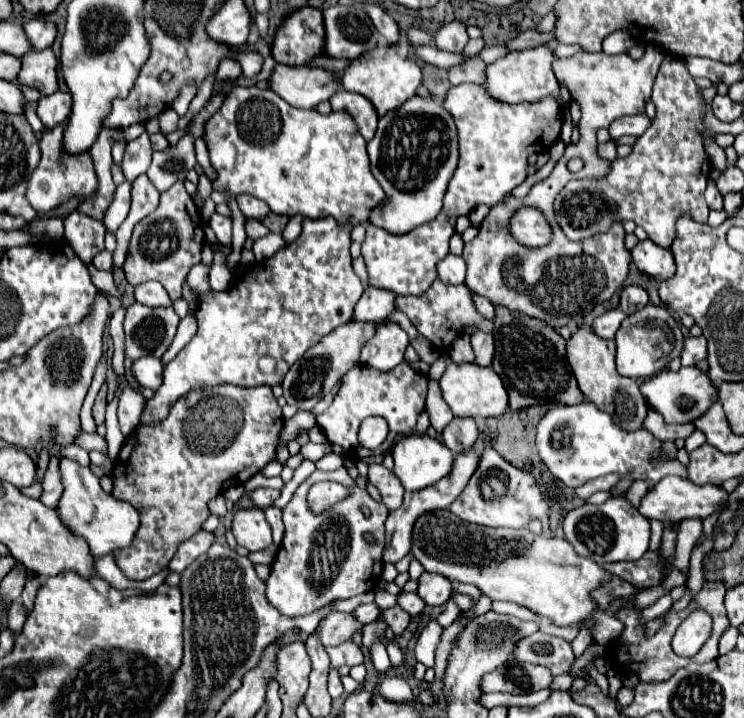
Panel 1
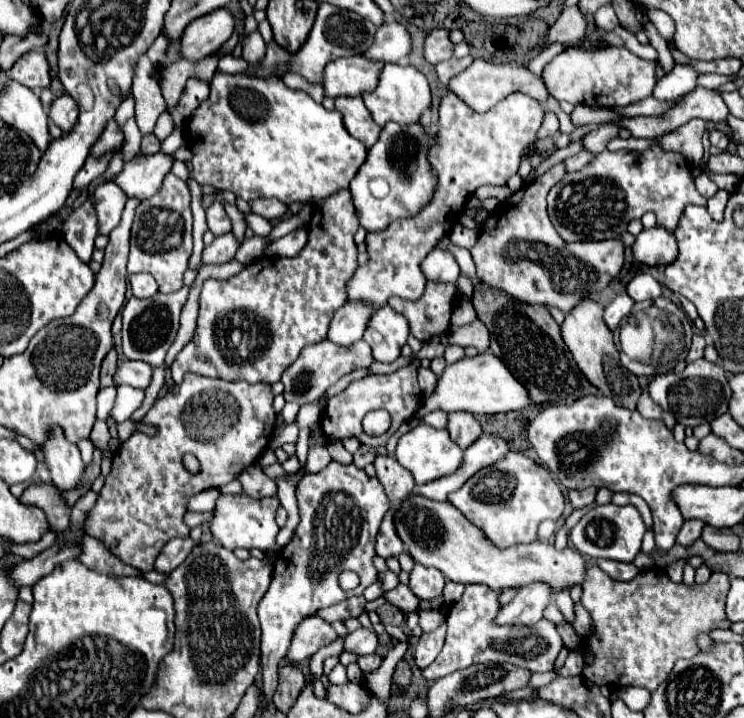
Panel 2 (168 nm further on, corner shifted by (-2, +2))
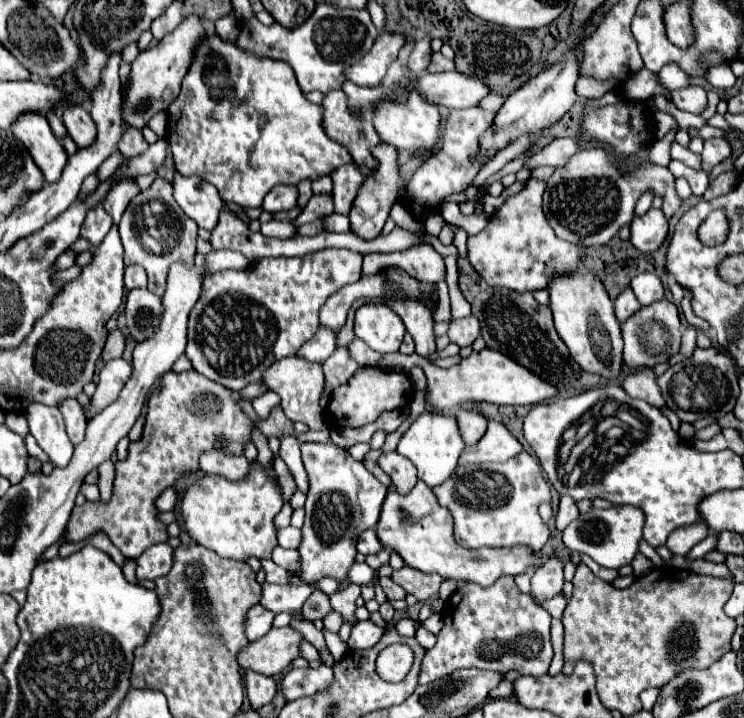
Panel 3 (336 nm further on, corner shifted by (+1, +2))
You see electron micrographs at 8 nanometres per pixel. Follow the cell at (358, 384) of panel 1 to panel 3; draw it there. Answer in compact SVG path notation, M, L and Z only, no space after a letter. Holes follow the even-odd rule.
M357 368L357 372L339 388L333 390L329 400L329 412L335 426L351 426L361 428L369 422L375 422L387 410L405 408L411 394L411 382L403 372L383 372L381 368Z

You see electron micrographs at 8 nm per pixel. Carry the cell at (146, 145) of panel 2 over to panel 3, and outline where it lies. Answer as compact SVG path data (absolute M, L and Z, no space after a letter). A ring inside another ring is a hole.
M127 128L123 130L123 136L121 136L121 144L119 144L119 152L123 152L127 158L133 158L141 152L145 152L149 148L147 140L143 138L141 130L137 128Z

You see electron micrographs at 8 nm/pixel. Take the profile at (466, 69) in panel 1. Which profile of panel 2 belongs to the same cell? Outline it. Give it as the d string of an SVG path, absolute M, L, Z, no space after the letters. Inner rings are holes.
M466 56L466 58L450 58L450 60L446 60L446 62L442 62L442 64L438 64L436 66L436 72L438 72L438 78L440 78L440 82L442 84L448 84L448 80L452 78L452 76L456 76L456 74L460 74L460 72L464 72L470 64L472 64L472 56Z

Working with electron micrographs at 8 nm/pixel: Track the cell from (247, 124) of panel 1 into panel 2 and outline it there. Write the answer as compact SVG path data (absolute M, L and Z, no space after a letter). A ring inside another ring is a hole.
M214 74L210 98L202 102L188 120L186 144L194 152L192 178L198 184L230 190L246 202L256 198L276 198L286 206L294 202L322 204L328 196L348 190L352 178L366 160L364 144L348 134L340 112L328 112L306 92L296 92L284 86L280 78L260 80L246 74Z

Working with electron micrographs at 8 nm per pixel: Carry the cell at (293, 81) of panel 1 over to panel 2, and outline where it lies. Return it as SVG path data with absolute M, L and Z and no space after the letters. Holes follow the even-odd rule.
M364 56L340 58L324 68L324 96L358 96L364 90L374 90L384 62L372 62Z

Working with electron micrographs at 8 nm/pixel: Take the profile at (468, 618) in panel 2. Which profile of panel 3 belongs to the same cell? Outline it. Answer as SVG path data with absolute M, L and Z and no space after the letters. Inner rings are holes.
M503 576L489 588L481 588L479 584L473 582L465 584L463 588L457 588L443 606L443 622L445 626L439 632L437 644L423 658L419 684L431 684L433 680L439 680L441 676L449 676L459 668L481 668L481 670L493 670L501 674L517 670L519 674L543 676L547 674L549 664L553 660L553 648L549 640L551 616L529 594L519 592L513 576ZM459 634L465 636L465 640L459 640L457 638Z

